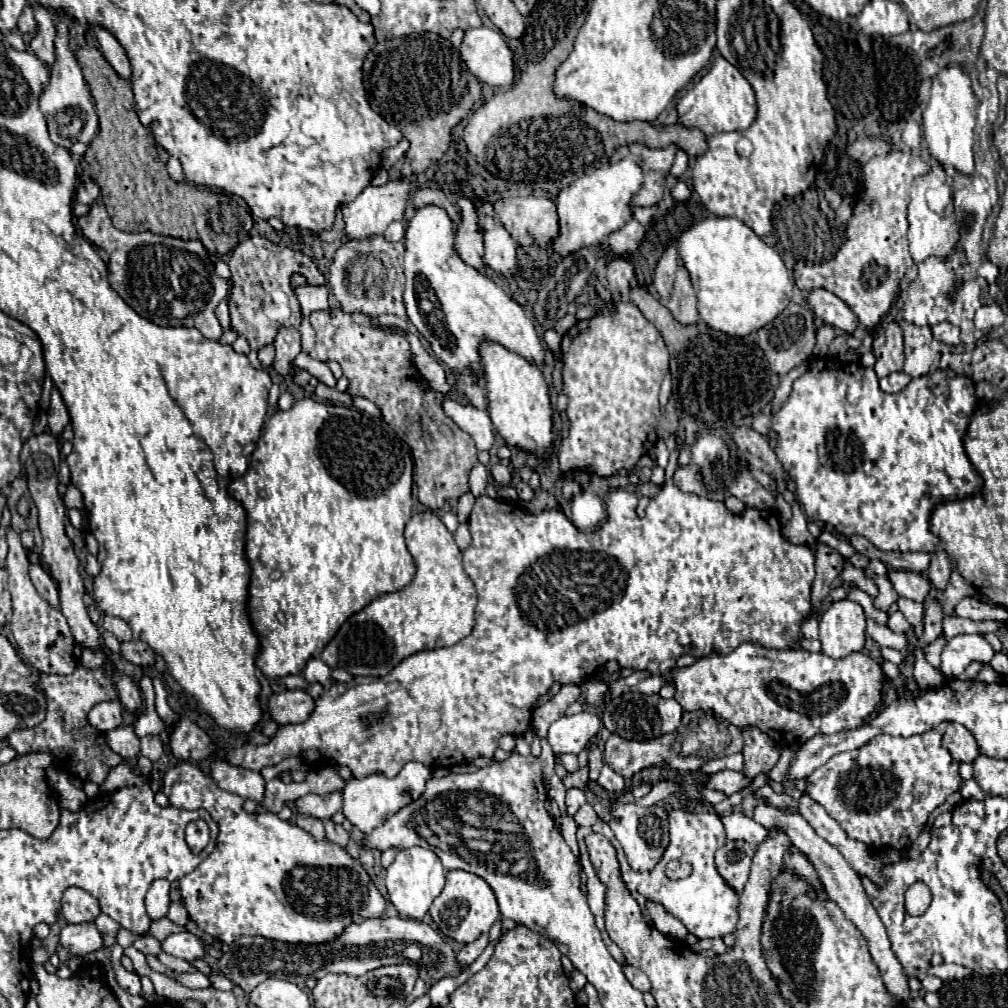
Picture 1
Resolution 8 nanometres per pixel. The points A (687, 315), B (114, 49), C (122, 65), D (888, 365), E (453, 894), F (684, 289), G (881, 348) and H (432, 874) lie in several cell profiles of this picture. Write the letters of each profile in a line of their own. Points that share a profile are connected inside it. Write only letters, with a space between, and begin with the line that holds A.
A F
B C
D G
E
H

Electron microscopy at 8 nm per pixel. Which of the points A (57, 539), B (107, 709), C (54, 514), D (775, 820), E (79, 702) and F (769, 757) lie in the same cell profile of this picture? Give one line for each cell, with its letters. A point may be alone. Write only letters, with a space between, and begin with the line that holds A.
A C
B
D
E
F

